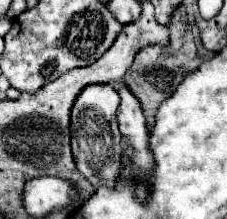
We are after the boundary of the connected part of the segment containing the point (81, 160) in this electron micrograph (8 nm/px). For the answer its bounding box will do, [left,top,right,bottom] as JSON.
[70,85,122,187]

